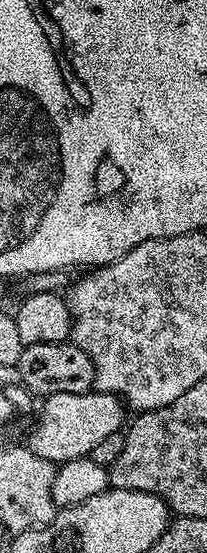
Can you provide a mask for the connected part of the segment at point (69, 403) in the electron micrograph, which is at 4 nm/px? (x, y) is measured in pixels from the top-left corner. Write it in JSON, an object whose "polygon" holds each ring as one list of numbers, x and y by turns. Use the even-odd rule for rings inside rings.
{"polygon":[[91,391,89,393,57,393,45,398,41,402,42,414,38,417,38,422,34,425,34,434,28,441,29,449,40,459,48,459,55,463,80,459,91,456,100,447,103,439,108,439,108,435,119,432,122,425,122,409,124,405,113,393,100,393]]}

